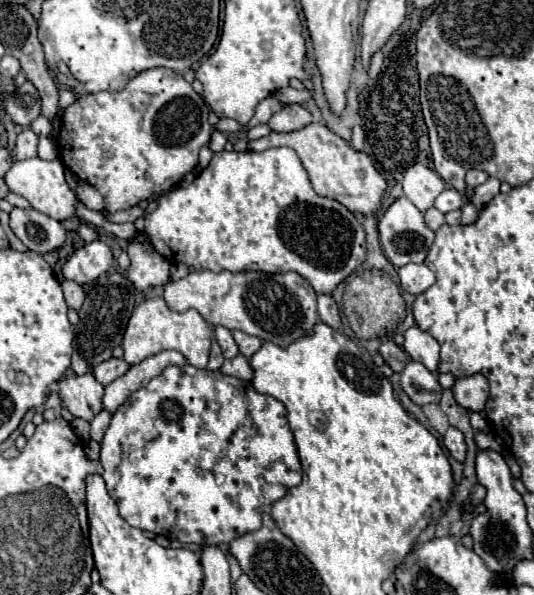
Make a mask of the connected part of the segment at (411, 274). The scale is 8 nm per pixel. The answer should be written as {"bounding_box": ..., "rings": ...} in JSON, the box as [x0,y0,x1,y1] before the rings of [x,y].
{"bounding_box":[398,263,436,295],"rings":[[[408,263],[408,265],[400,267],[398,277],[400,277],[402,289],[412,295],[424,293],[436,281],[434,273],[426,265],[416,265],[416,263]]]}

